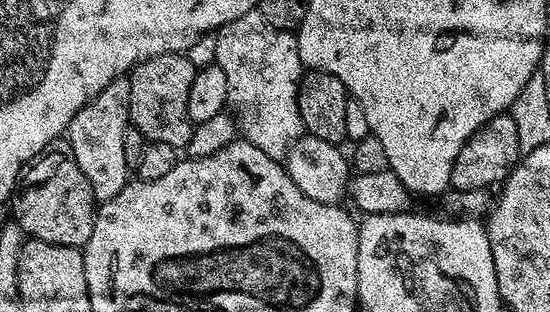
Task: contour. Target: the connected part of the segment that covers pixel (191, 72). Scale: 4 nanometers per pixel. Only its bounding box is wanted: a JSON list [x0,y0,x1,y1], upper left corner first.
[128,53,197,151]

